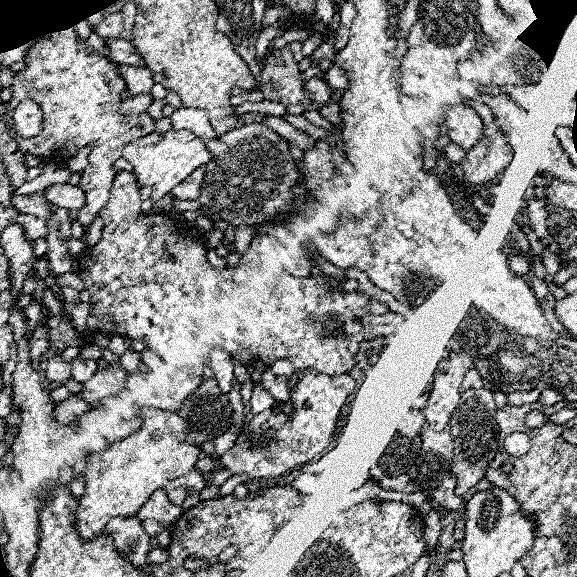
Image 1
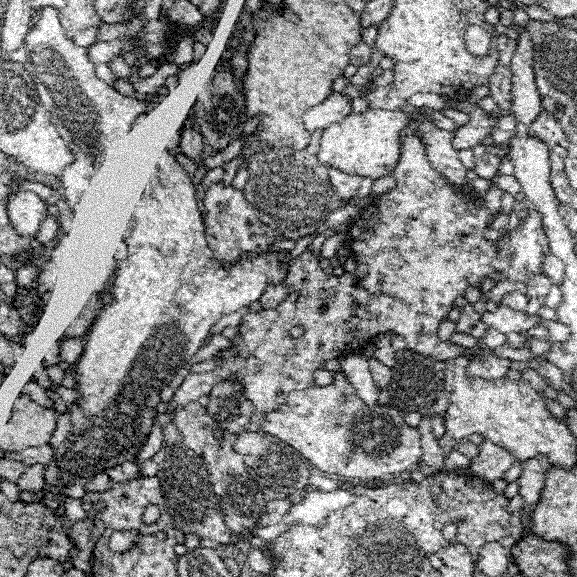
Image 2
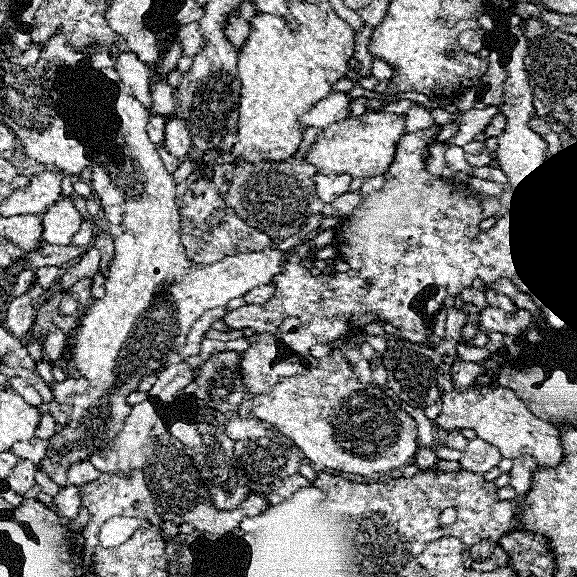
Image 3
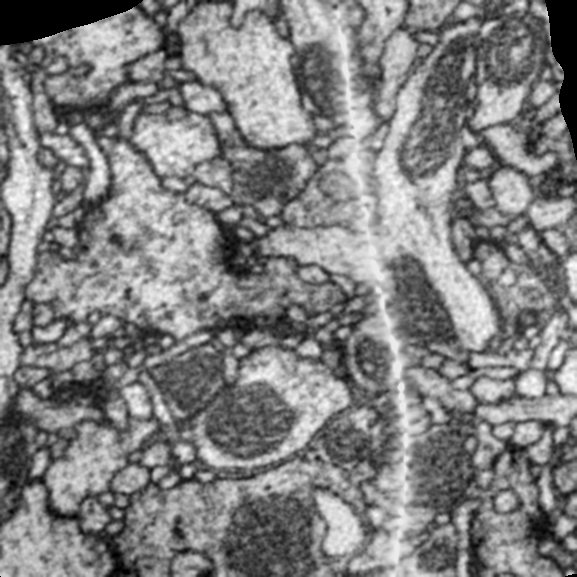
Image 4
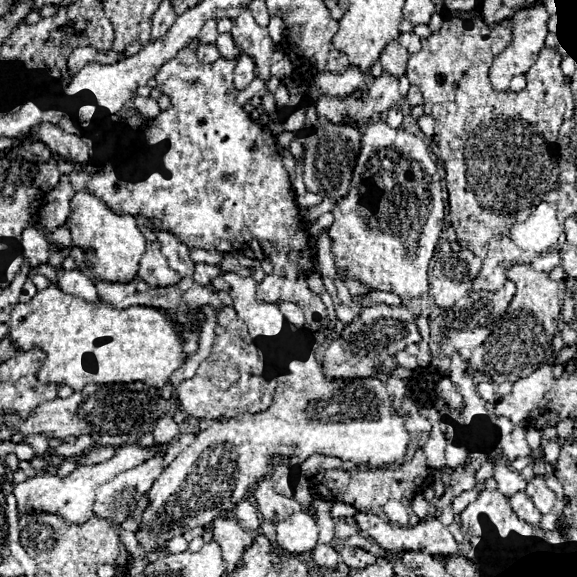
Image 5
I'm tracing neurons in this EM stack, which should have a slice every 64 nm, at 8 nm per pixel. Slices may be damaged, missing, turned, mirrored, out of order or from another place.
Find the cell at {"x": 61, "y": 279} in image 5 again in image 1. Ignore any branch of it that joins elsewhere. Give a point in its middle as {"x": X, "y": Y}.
{"x": 192, "y": 119}

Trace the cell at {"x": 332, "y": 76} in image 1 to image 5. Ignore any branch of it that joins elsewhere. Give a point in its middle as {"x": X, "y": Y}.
{"x": 116, "y": 499}

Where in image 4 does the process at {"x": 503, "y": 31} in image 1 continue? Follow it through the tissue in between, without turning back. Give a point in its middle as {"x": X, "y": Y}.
{"x": 540, "y": 94}

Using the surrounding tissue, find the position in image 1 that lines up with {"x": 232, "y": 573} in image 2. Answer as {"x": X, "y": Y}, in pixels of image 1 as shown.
{"x": 462, "y": 527}

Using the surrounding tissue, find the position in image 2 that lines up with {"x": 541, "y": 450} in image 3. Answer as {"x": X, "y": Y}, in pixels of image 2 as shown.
{"x": 555, "y": 456}

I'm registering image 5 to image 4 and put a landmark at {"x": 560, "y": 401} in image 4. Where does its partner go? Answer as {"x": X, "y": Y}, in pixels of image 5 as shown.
{"x": 501, "y": 487}

